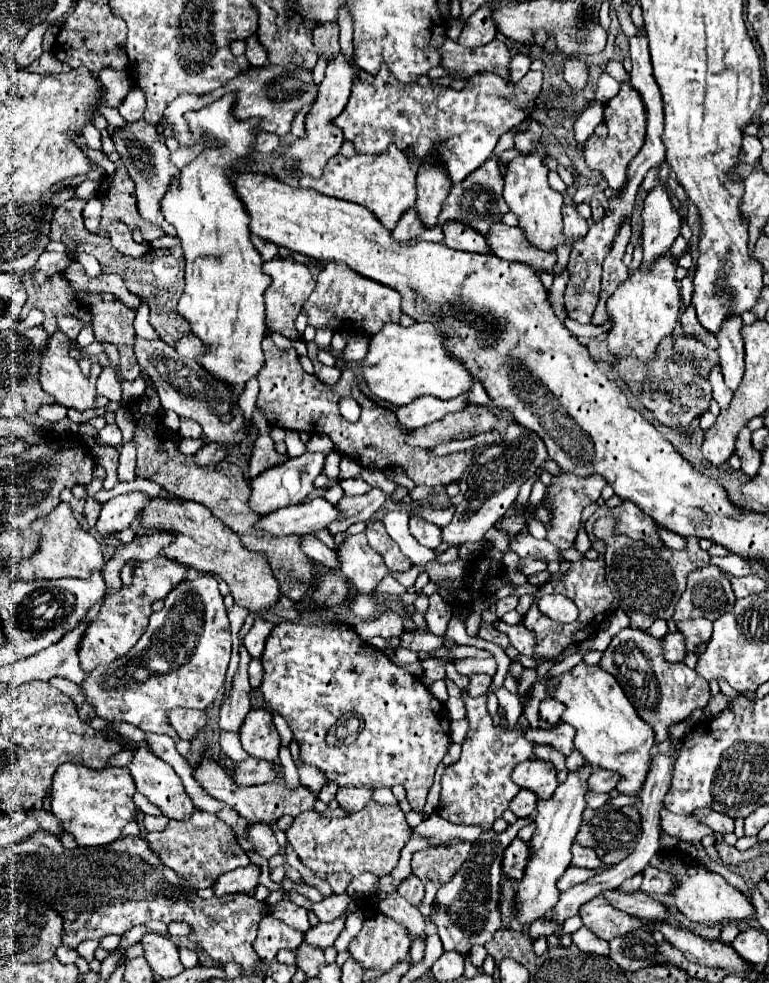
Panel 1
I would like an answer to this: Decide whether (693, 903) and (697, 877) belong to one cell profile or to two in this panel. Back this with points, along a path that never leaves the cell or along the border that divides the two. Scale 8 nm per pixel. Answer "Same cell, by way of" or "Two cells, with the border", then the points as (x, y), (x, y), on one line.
Same cell, by way of (693, 890)

